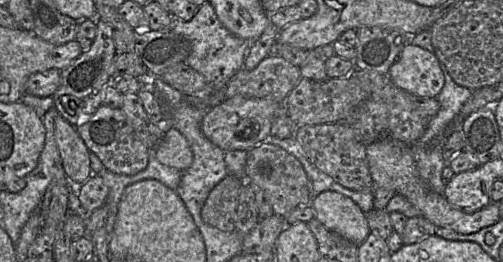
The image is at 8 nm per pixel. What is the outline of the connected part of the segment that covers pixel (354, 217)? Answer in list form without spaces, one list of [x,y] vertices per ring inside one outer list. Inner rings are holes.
[[[322,191],[310,202],[313,218],[334,234],[359,245],[370,233],[365,213],[350,198]]]

